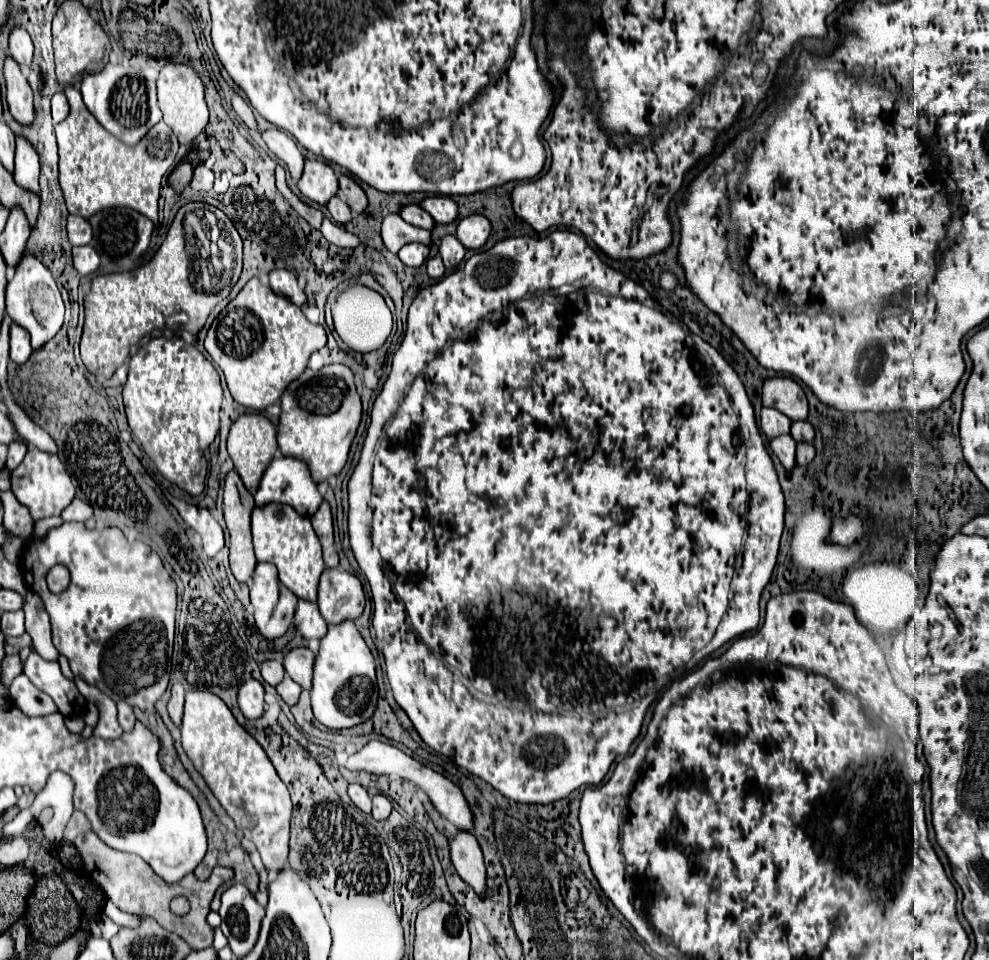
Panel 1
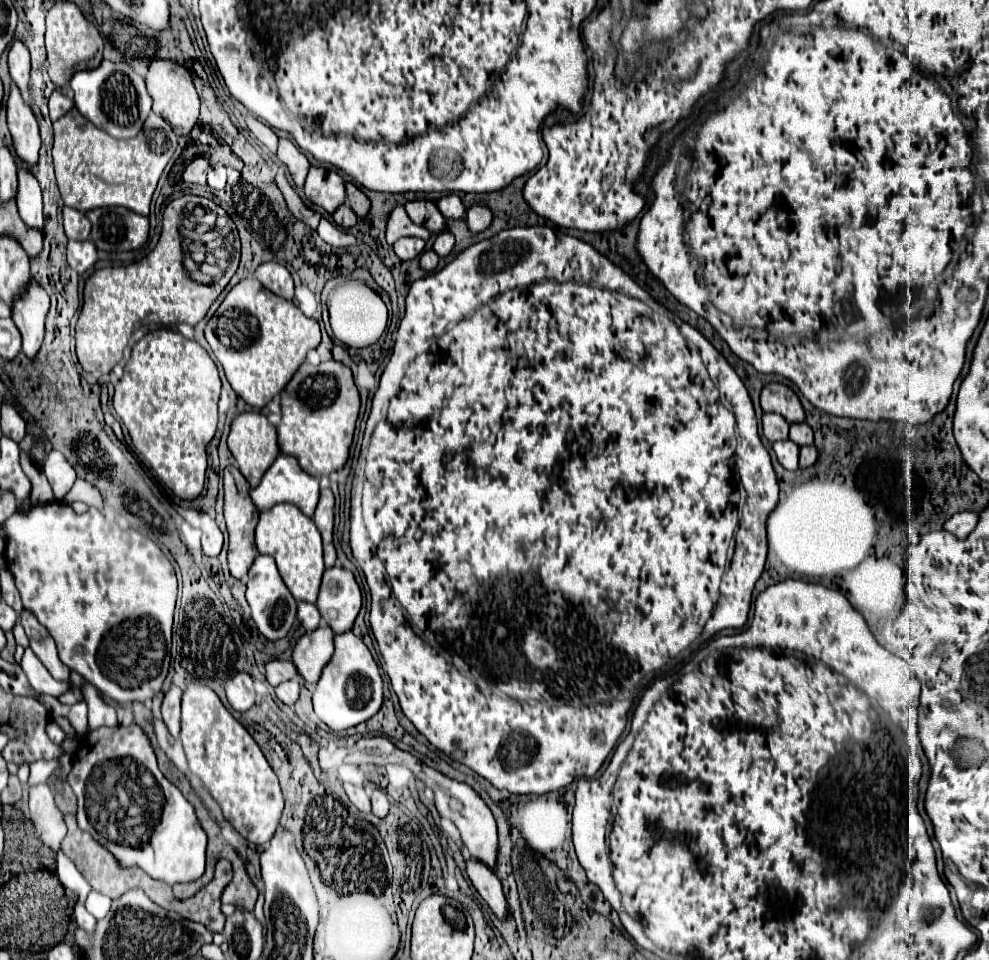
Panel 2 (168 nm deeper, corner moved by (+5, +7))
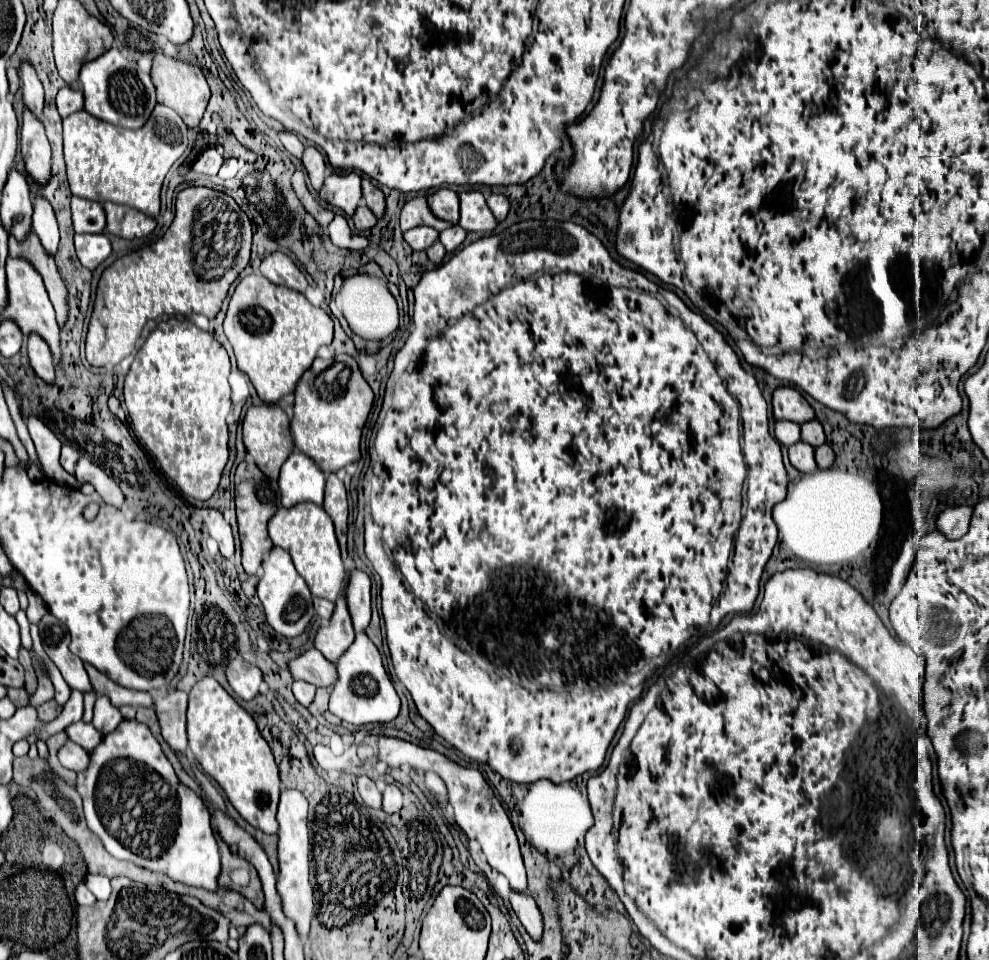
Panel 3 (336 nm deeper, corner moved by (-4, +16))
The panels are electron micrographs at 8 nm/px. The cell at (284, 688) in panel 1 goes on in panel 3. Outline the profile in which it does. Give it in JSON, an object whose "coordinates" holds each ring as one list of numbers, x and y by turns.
{"coordinates":[[293,682,293,694,297,698,299,704,303,704,305,708,313,702,315,698,315,686,313,684,307,684,307,682]]}

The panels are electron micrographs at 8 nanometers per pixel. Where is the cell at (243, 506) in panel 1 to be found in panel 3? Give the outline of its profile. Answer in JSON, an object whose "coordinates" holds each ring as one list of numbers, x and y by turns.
{"coordinates":[[241,462,235,470,235,504,237,504,237,522,239,536,243,546,243,568,247,574,257,574,263,562,263,556,273,548,273,542,267,534,267,522,281,508,279,486,269,480,253,462]]}

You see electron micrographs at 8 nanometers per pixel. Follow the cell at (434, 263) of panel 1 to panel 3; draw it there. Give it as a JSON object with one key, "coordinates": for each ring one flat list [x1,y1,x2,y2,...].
{"coordinates":[[437,240,437,242,427,250,427,256,429,256,429,260,431,260,433,264,441,264,443,258,445,258,445,248,443,248,443,244]]}

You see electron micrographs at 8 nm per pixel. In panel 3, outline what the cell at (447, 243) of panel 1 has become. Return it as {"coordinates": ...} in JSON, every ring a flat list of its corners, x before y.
{"coordinates":[[451,226,451,228,447,228,447,230,441,232,439,240,441,240,441,244,445,246,447,252,455,252,461,246,461,242,465,240,465,236,467,236,467,232,463,232,463,228]]}

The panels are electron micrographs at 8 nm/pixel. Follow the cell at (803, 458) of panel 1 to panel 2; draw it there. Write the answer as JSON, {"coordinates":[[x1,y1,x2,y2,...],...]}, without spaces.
{"coordinates":[[812,445,800,447,800,467,810,467,816,461,816,457,818,457,816,447,812,447]]}

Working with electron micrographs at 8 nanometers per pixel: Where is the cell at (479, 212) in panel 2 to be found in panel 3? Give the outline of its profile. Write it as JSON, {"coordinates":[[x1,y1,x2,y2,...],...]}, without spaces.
{"coordinates":[[491,194,487,198,487,204,489,204,491,212,495,214,497,222,503,222,507,218,507,212,509,212,509,200,507,200,507,196,503,196,503,194]]}

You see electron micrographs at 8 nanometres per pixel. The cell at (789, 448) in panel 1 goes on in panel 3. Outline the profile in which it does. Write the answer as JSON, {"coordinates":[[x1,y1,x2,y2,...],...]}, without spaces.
{"coordinates":[[807,442,793,444,793,446,789,448,789,460,791,460,791,464,793,464,799,472,809,474,809,472,815,472,815,470,817,470,813,446,807,444]]}

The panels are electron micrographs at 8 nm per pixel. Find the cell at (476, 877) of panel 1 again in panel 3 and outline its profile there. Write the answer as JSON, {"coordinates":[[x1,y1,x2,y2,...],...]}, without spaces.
{"coordinates":[[513,892,511,894,511,906,513,906,515,914,519,916,521,924,525,926,525,930,529,932,529,936,535,940,541,940,541,936,543,936,543,914,537,908,535,900,529,894]]}

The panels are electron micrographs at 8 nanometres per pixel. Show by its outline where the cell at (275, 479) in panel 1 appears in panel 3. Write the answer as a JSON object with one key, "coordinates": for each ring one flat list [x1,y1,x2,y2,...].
{"coordinates":[[293,452,281,468,279,488,281,504,287,508,299,502,313,502,321,506,325,476,309,456,305,456,303,452]]}

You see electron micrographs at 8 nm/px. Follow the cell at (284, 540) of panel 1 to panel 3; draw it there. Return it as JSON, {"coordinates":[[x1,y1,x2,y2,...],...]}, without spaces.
{"coordinates":[[311,502,297,504,295,508,279,508,277,514,269,520,269,536,275,546,291,554,293,564,297,566,297,572,307,582,311,594,335,602,335,598,343,590,345,568,339,554,335,528,327,512,321,506]]}

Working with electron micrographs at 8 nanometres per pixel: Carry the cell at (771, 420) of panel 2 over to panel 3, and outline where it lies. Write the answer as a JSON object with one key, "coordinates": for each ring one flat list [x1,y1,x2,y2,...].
{"coordinates":[[781,420,775,424,775,438,785,446,797,444,801,438,801,426,795,422,783,422]]}

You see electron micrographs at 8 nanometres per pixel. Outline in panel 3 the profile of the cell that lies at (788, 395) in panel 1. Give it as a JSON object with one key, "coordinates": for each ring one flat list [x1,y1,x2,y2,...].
{"coordinates":[[777,388,773,394,773,414,775,420,789,420,797,424,805,424,815,418,813,408,807,404,807,400,793,388]]}

